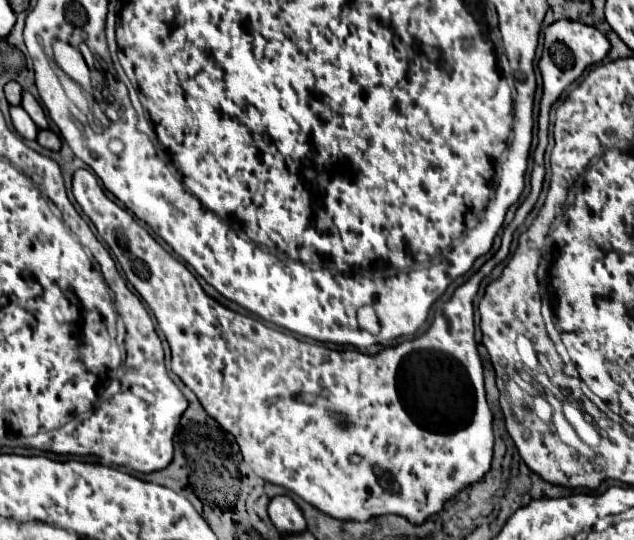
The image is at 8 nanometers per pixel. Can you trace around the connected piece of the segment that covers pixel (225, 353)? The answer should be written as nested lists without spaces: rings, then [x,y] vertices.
[[[557,21],[549,27],[545,27],[545,47],[543,47],[543,57],[539,61],[539,69],[541,69],[541,75],[543,75],[543,99],[541,99],[541,105],[539,105],[539,143],[537,143],[537,149],[535,149],[535,155],[533,155],[533,173],[531,173],[531,193],[527,195],[527,199],[519,205],[517,213],[515,213],[515,219],[511,221],[511,225],[503,231],[503,239],[501,239],[501,247],[499,251],[473,275],[469,277],[461,287],[455,289],[453,297],[449,299],[449,303],[443,307],[441,311],[441,317],[443,321],[437,323],[437,317],[433,319],[431,327],[427,329],[427,333],[423,333],[421,337],[417,339],[411,339],[411,341],[405,341],[397,347],[391,347],[391,349],[385,349],[377,355],[363,355],[359,353],[357,349],[347,349],[347,351],[335,351],[335,349],[327,349],[323,345],[313,345],[313,343],[305,343],[305,341],[299,341],[295,339],[293,335],[287,335],[283,331],[277,331],[277,329],[271,329],[267,327],[263,321],[259,319],[253,319],[249,315],[243,315],[243,313],[237,313],[237,311],[231,311],[227,307],[223,307],[221,303],[217,303],[215,299],[211,299],[203,287],[199,285],[199,281],[195,279],[195,275],[181,263],[177,261],[169,251],[165,251],[149,233],[145,227],[141,227],[131,213],[127,213],[123,207],[119,207],[117,203],[113,203],[103,187],[99,185],[99,179],[87,171],[87,169],[77,169],[73,173],[73,197],[75,201],[79,203],[79,207],[83,209],[83,213],[93,221],[93,225],[97,227],[97,233],[103,237],[103,241],[109,245],[109,249],[115,253],[117,261],[121,263],[121,269],[125,273],[125,277],[129,279],[129,283],[137,289],[137,293],[145,299],[145,303],[149,305],[149,309],[153,311],[153,315],[157,317],[157,323],[171,347],[171,371],[197,395],[199,403],[207,409],[207,413],[221,425],[221,429],[225,429],[227,433],[231,433],[235,437],[235,441],[239,443],[239,449],[243,453],[243,459],[245,463],[265,481],[269,483],[275,483],[275,485],[281,485],[285,487],[287,491],[299,495],[301,499],[305,499],[307,503],[311,503],[313,507],[317,507],[319,511],[323,513],[329,513],[331,517],[337,517],[337,519],[353,519],[353,521],[367,521],[369,517],[373,515],[387,515],[387,513],[397,513],[397,515],[403,515],[407,517],[411,523],[423,523],[427,517],[431,517],[433,513],[441,511],[443,503],[447,499],[451,499],[453,495],[457,495],[463,487],[479,481],[489,469],[491,469],[491,457],[493,457],[493,429],[491,429],[491,421],[493,421],[493,415],[491,415],[491,409],[487,405],[487,399],[485,399],[485,387],[483,387],[483,367],[481,367],[481,359],[479,359],[479,351],[477,351],[477,343],[473,339],[473,297],[477,295],[479,291],[479,283],[483,277],[487,277],[495,265],[499,265],[507,255],[509,255],[509,247],[511,247],[511,241],[513,241],[513,233],[519,225],[525,223],[525,217],[529,215],[529,211],[533,209],[535,201],[539,199],[539,193],[541,193],[541,187],[543,187],[545,177],[545,165],[544,155],[545,147],[547,147],[547,133],[549,133],[549,111],[553,107],[553,103],[561,97],[561,93],[585,71],[585,67],[589,65],[595,65],[599,61],[603,61],[603,57],[609,53],[611,45],[607,41],[607,37],[591,27],[591,25],[585,25],[581,21]]]

